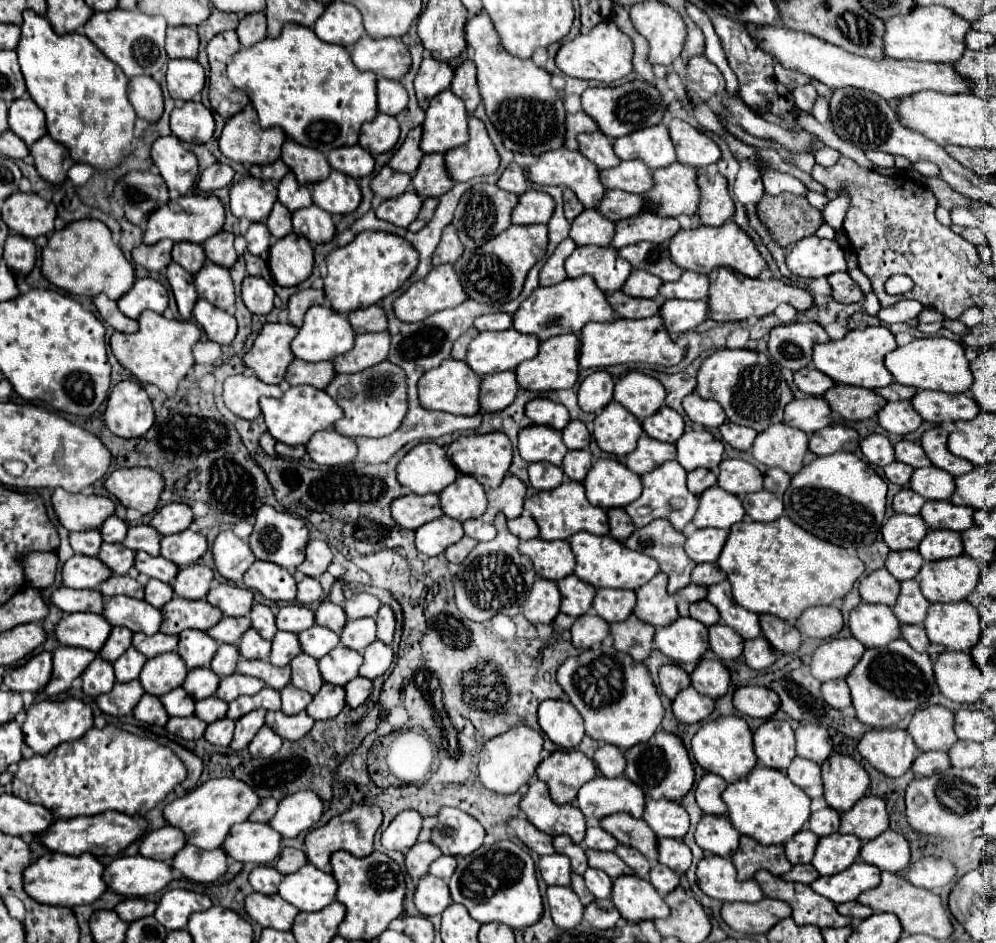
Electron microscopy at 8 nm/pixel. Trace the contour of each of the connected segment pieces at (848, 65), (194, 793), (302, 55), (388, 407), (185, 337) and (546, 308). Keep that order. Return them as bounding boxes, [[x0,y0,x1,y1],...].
[[750,27,974,101],[164,779,262,849],[228,25,378,155],[324,361,408,437],[110,311,202,397],[514,275,616,341]]

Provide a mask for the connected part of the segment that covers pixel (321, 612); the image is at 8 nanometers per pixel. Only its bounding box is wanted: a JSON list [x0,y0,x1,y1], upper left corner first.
[316,601,346,633]

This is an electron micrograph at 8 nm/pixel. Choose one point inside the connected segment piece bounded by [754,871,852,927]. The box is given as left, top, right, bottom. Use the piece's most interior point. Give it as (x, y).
(808, 908)

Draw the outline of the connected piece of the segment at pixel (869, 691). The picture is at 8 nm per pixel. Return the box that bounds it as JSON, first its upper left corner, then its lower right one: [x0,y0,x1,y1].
[846,639,934,729]

